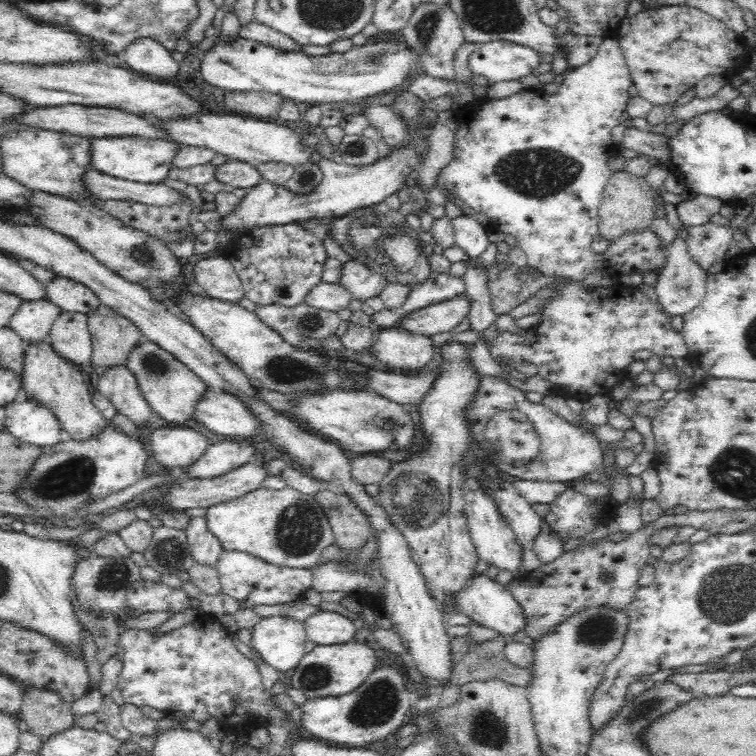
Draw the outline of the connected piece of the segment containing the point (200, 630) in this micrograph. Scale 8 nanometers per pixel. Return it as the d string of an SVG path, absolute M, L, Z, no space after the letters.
M169 612L144 613L137 618L128 618L125 622L120 620L117 625L120 629L119 639L116 643L115 654L122 659L122 671L118 674L115 689L119 690L126 703L136 706L150 706L159 711L182 710L185 718L204 722L207 718L216 717L222 730L232 738L232 742L241 741L244 731L248 728L266 726L268 723L281 723L282 721L296 722L297 713L290 713L278 708L273 702L270 691L264 691L262 676L253 659L247 659L234 647L230 639L230 632L224 625L224 620L213 618L210 614L201 614L193 622L159 637L154 635L154 629L165 623L172 614Z

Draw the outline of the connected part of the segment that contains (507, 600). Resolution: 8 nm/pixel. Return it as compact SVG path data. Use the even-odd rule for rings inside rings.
M485 573L474 574L470 584L454 593L453 598L456 611L464 613L475 623L496 630L497 634L510 636L520 630L525 630L526 617L524 617L524 611L522 611L522 607L515 600L514 595L507 587L500 585Z

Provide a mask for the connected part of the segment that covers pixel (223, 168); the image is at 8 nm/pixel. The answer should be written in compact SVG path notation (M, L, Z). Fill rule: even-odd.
M232 159L216 166L215 179L234 188L252 188L262 180L254 163Z

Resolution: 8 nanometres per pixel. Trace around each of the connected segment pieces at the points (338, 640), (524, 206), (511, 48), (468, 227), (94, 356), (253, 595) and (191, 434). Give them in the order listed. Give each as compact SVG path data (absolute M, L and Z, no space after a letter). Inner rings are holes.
M319 610L303 621L307 640L317 645L335 645L354 641L354 635L360 630L359 624L348 616L338 612Z
M616 37L605 38L600 44L598 53L592 60L578 68L570 68L563 75L564 80L559 84L555 94L546 94L544 90L522 89L518 93L502 99L485 98L480 101L473 101L463 111L456 112L456 138L454 138L453 157L437 174L435 186L452 192L449 195L450 198L458 196L460 200L466 203L468 208L481 212L492 222L497 222L498 231L504 234L512 234L517 240L516 246L522 252L525 252L528 257L528 267L538 270L546 277L564 277L582 281L589 274L598 271L603 266L602 255L595 253L590 248L590 243L594 240L594 236L599 234L599 206L603 199L605 186L613 173L606 165L608 164L608 158L610 158L610 152L606 150L612 148L612 128L618 126L620 118L626 115L624 110L627 107L627 102L631 99L630 95L628 95L628 88L633 82Z
M494 40L477 46L468 60L472 73L486 76L490 85L528 76L540 64L541 58L532 48L506 40Z
M465 214L451 221L456 246L462 248L470 259L478 259L489 244L485 226Z
M103 304L87 313L87 325L92 335L89 364L94 372L125 366L132 349L143 339L135 324Z
M224 551L216 564L222 593L233 597L241 608L254 609L264 604L274 606L299 600L303 592L312 586L312 569L276 566L257 556L241 551Z
M168 424L155 429L149 436L152 456L166 469L190 467L210 443L202 433L182 425Z

